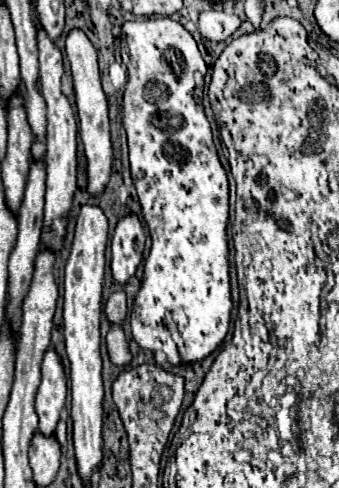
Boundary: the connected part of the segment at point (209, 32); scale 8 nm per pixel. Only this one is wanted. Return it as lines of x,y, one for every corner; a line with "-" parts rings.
210,10
210,12
200,14
200,20
196,26
204,38
208,38
212,42
224,42
238,30
240,20
236,14

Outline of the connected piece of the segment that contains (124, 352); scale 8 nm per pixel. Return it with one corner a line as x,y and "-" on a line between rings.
112,324
110,326
110,332
106,336
106,348
108,348
108,356
110,356
112,364
122,366
122,368
130,366
132,352
130,352
130,344
128,344
120,324

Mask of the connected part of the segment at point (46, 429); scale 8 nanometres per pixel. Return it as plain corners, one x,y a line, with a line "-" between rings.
48,348
42,362
42,382
36,392
36,414
40,418
40,434
52,436
66,404
66,378
58,354

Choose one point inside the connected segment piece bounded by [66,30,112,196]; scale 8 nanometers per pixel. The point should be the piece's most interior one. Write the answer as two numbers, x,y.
90,99

